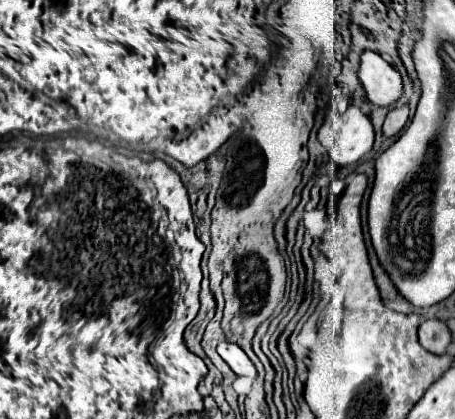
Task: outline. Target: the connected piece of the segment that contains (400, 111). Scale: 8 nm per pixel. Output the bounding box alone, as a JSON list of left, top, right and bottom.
[383,105,409,137]

